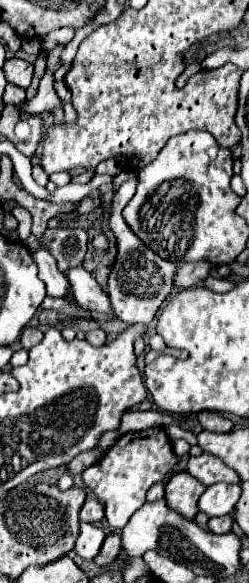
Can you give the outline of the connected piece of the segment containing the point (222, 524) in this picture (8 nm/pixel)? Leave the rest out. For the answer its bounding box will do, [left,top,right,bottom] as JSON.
[207,515,233,533]

